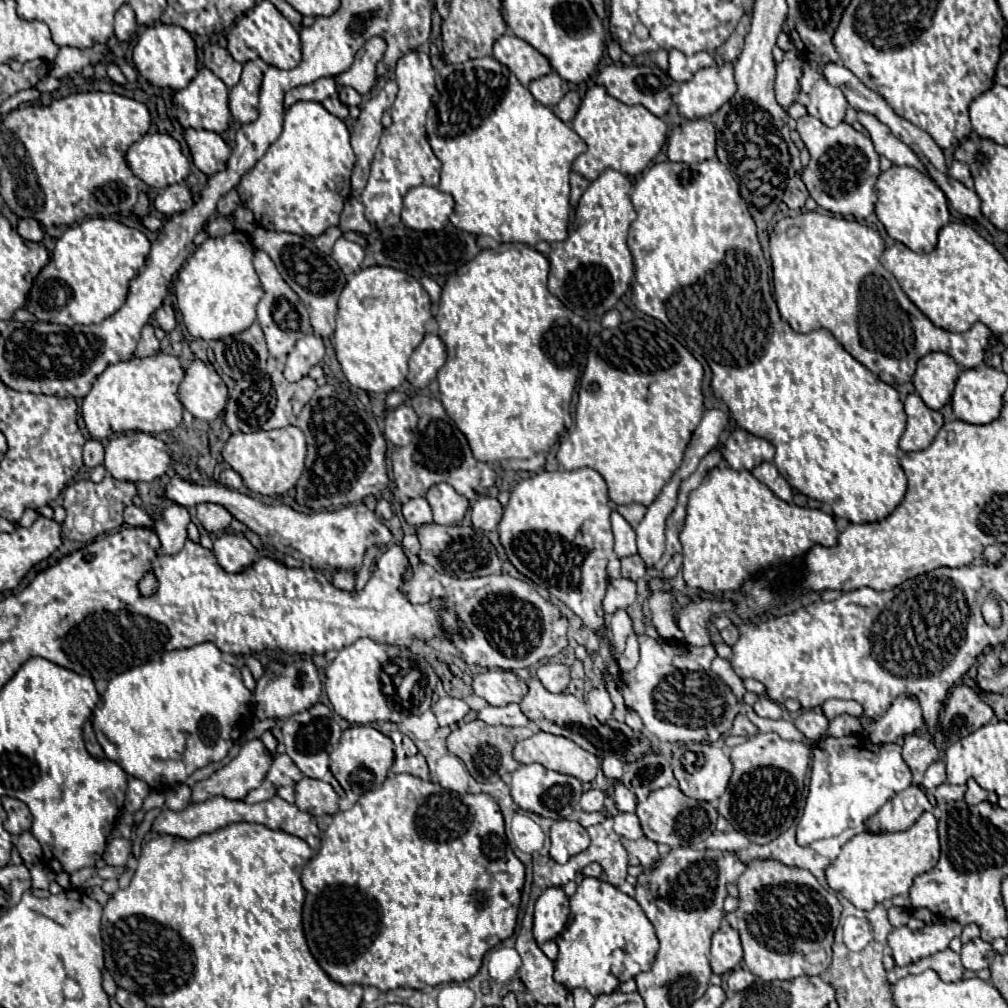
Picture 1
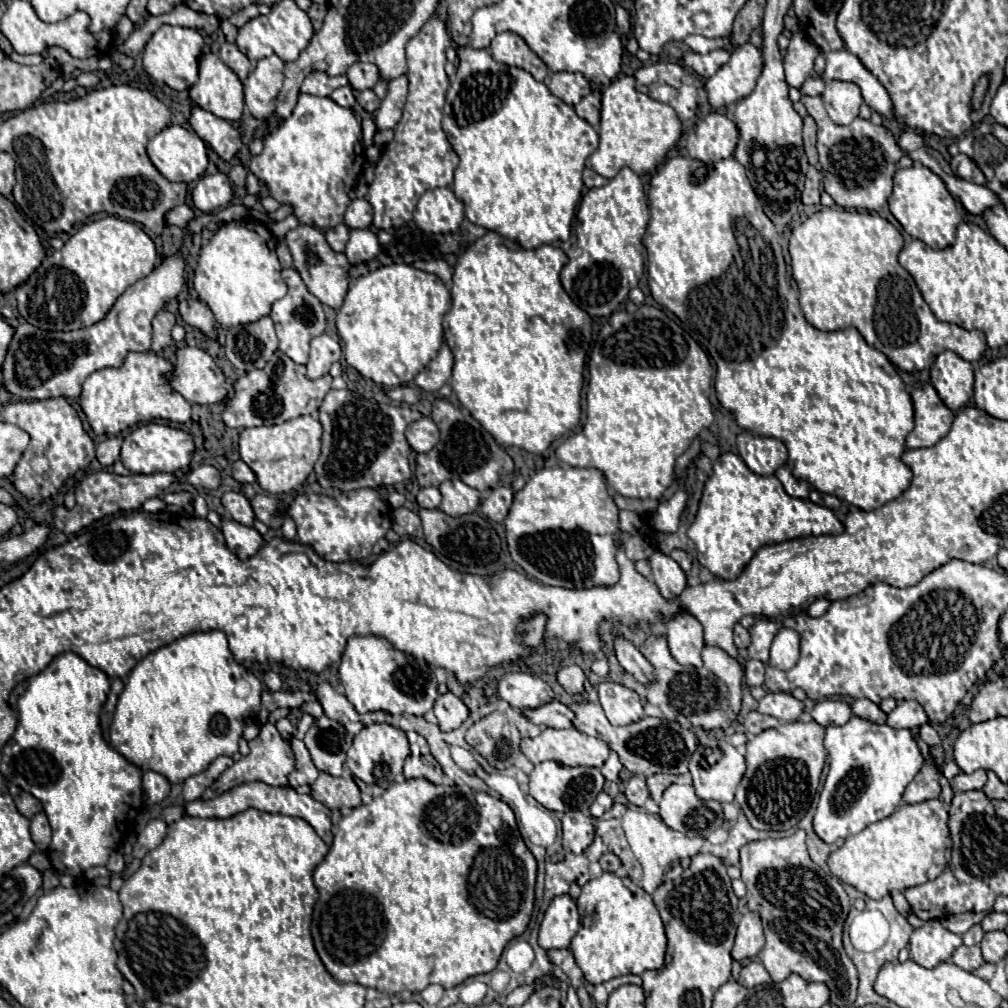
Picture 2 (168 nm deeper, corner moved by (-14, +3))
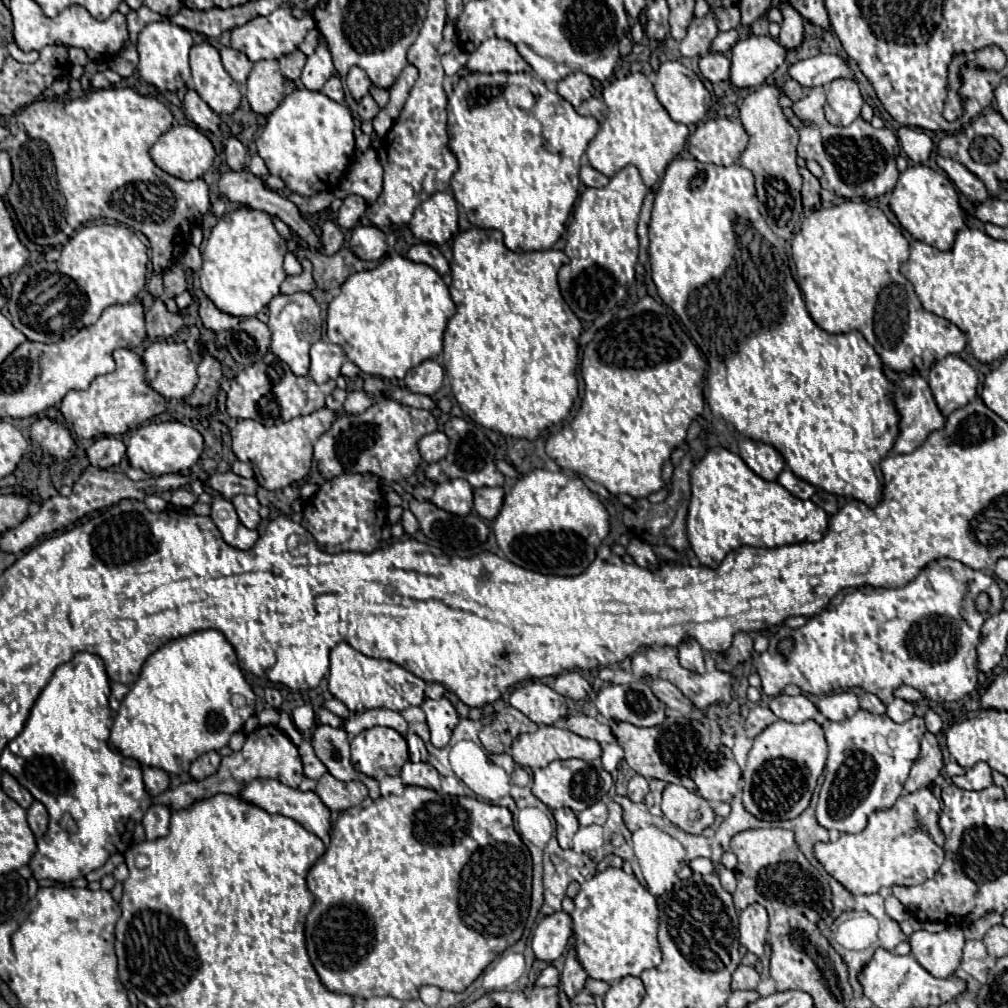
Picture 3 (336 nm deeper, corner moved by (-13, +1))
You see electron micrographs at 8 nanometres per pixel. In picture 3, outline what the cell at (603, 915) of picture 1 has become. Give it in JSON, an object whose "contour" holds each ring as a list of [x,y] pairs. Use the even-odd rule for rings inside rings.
{"contour":[[[619,868],[597,872],[591,880],[583,882],[575,896],[575,912],[571,918],[575,924],[577,958],[589,978],[619,982],[625,976],[639,976],[643,970],[659,966],[657,900],[633,874],[625,874]]]}

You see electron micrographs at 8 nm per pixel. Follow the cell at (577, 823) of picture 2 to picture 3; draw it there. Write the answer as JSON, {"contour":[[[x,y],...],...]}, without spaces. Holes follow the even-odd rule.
{"contour":[[[561,808],[553,812],[555,822],[557,822],[557,840],[561,848],[571,848],[571,840],[575,836],[575,832],[579,830],[579,822],[577,816],[569,810],[569,808]]]}

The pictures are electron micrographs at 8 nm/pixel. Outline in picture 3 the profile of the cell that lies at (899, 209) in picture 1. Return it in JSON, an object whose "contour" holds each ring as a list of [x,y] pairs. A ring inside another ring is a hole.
{"contour":[[[909,166],[899,174],[893,188],[889,206],[899,224],[915,238],[937,250],[951,250],[955,234],[963,228],[963,210],[959,206],[959,194],[951,180],[927,166]]]}

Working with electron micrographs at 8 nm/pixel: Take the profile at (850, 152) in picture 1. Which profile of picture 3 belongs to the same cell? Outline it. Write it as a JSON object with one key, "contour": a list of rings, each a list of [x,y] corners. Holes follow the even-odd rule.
{"contour":[[[815,86],[811,92],[793,104],[793,110],[799,118],[809,120],[807,128],[799,130],[799,148],[797,154],[805,160],[817,160],[823,168],[821,186],[847,200],[873,200],[893,190],[899,170],[895,158],[899,156],[899,140],[889,128],[873,128],[863,118],[857,118],[851,126],[839,128],[831,126],[823,114],[825,88]]]}

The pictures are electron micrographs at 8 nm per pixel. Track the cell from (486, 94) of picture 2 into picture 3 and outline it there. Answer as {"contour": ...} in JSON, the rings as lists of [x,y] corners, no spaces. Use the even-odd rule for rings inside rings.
{"contour":[[[465,72],[459,82],[453,88],[453,94],[449,96],[449,106],[447,106],[449,128],[449,148],[455,154],[459,162],[459,170],[453,174],[451,180],[451,192],[459,206],[463,206],[469,222],[477,228],[491,228],[499,230],[503,234],[505,246],[515,252],[533,252],[533,250],[549,250],[553,244],[561,238],[565,232],[565,222],[573,210],[573,204],[579,196],[579,168],[581,168],[581,156],[585,154],[589,142],[595,138],[599,130],[599,122],[591,116],[579,116],[575,108],[563,100],[557,92],[549,92],[541,80],[537,80],[533,74],[509,74],[509,72],[497,72],[497,74],[483,74],[483,72]]]}

